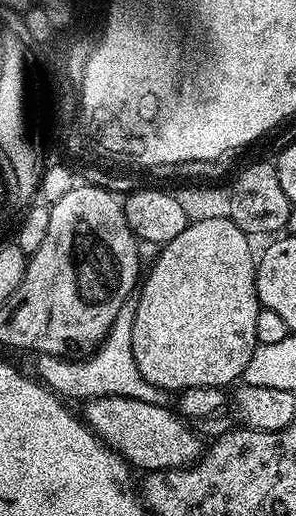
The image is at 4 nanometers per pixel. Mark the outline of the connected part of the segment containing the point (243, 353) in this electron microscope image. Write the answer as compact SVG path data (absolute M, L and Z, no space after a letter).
M228 216L205 217L202 221L186 224L185 229L175 239L165 242L161 253L157 257L157 262L153 266L148 266L143 280L139 285L139 296L137 300L137 310L134 319L133 351L135 363L141 372L143 379L147 383L153 384L159 389L166 391L184 391L186 389L215 389L218 387L232 386L244 374L247 363L251 363L251 355L258 347L257 336L255 335L255 315L259 308L257 299L257 261L253 249L249 246L250 238L245 230L239 228L235 222L230 221Z

